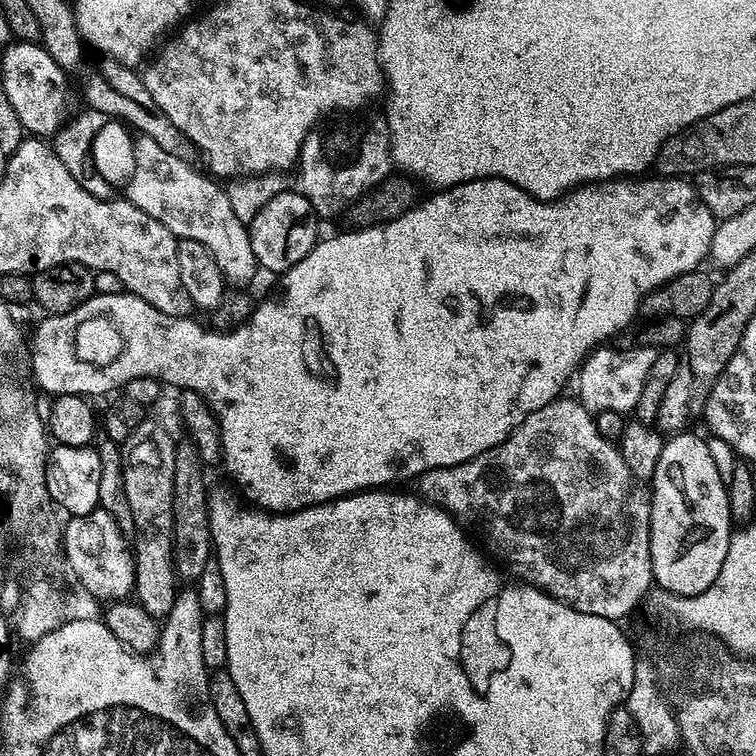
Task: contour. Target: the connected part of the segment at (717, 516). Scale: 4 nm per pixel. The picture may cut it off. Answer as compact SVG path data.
M691 431L672 434L664 441L662 458L650 481L650 562L653 581L672 580L673 597L702 594L718 578L722 562L726 562L726 550L730 550L734 521L730 514L728 485L718 474L714 458L710 458L708 440L691 436Z

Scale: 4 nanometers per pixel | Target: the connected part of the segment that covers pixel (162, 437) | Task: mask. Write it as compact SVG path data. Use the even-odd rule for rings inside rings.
M146 418L122 442L122 482L134 513L134 599L146 614L166 618L178 595L178 577L172 543L174 542L174 454L177 441L152 418Z

